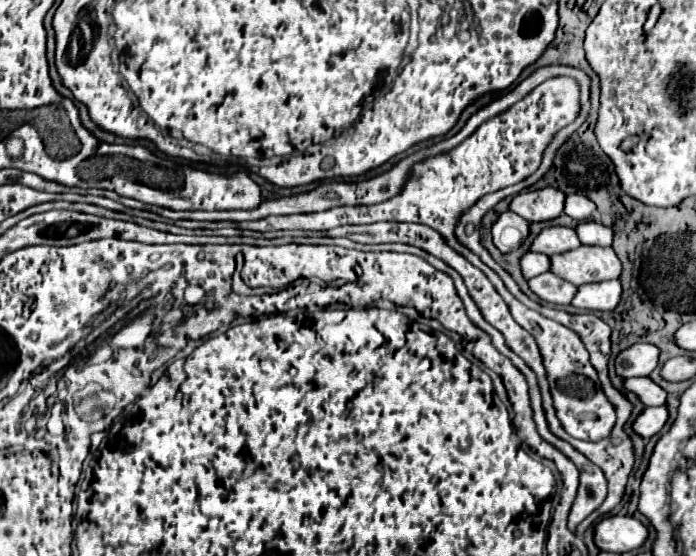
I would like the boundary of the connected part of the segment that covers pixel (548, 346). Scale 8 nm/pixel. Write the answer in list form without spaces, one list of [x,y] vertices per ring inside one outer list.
[[[446,235],[444,237],[458,253],[462,253],[472,265],[476,265],[488,279],[490,283],[496,287],[496,291],[500,293],[500,297],[506,301],[506,305],[510,307],[510,313],[514,317],[514,321],[524,327],[538,343],[540,353],[544,357],[544,365],[548,371],[548,381],[550,381],[550,393],[554,397],[554,407],[556,407],[556,415],[560,419],[560,423],[564,425],[564,429],[576,437],[576,439],[584,439],[584,441],[602,441],[604,437],[608,437],[614,429],[616,423],[616,411],[614,405],[608,401],[608,397],[604,395],[604,391],[600,389],[600,381],[598,381],[598,373],[590,363],[590,355],[586,353],[586,347],[582,343],[582,339],[568,327],[542,317],[540,313],[528,309],[526,305],[522,305],[502,283],[502,279],[480,261],[478,255],[474,255],[470,249],[466,249],[456,237]]]

